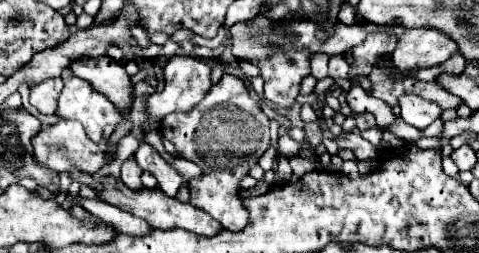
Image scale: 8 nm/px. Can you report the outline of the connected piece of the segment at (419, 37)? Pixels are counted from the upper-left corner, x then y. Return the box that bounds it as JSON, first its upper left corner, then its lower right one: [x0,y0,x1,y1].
[393,28,457,72]

